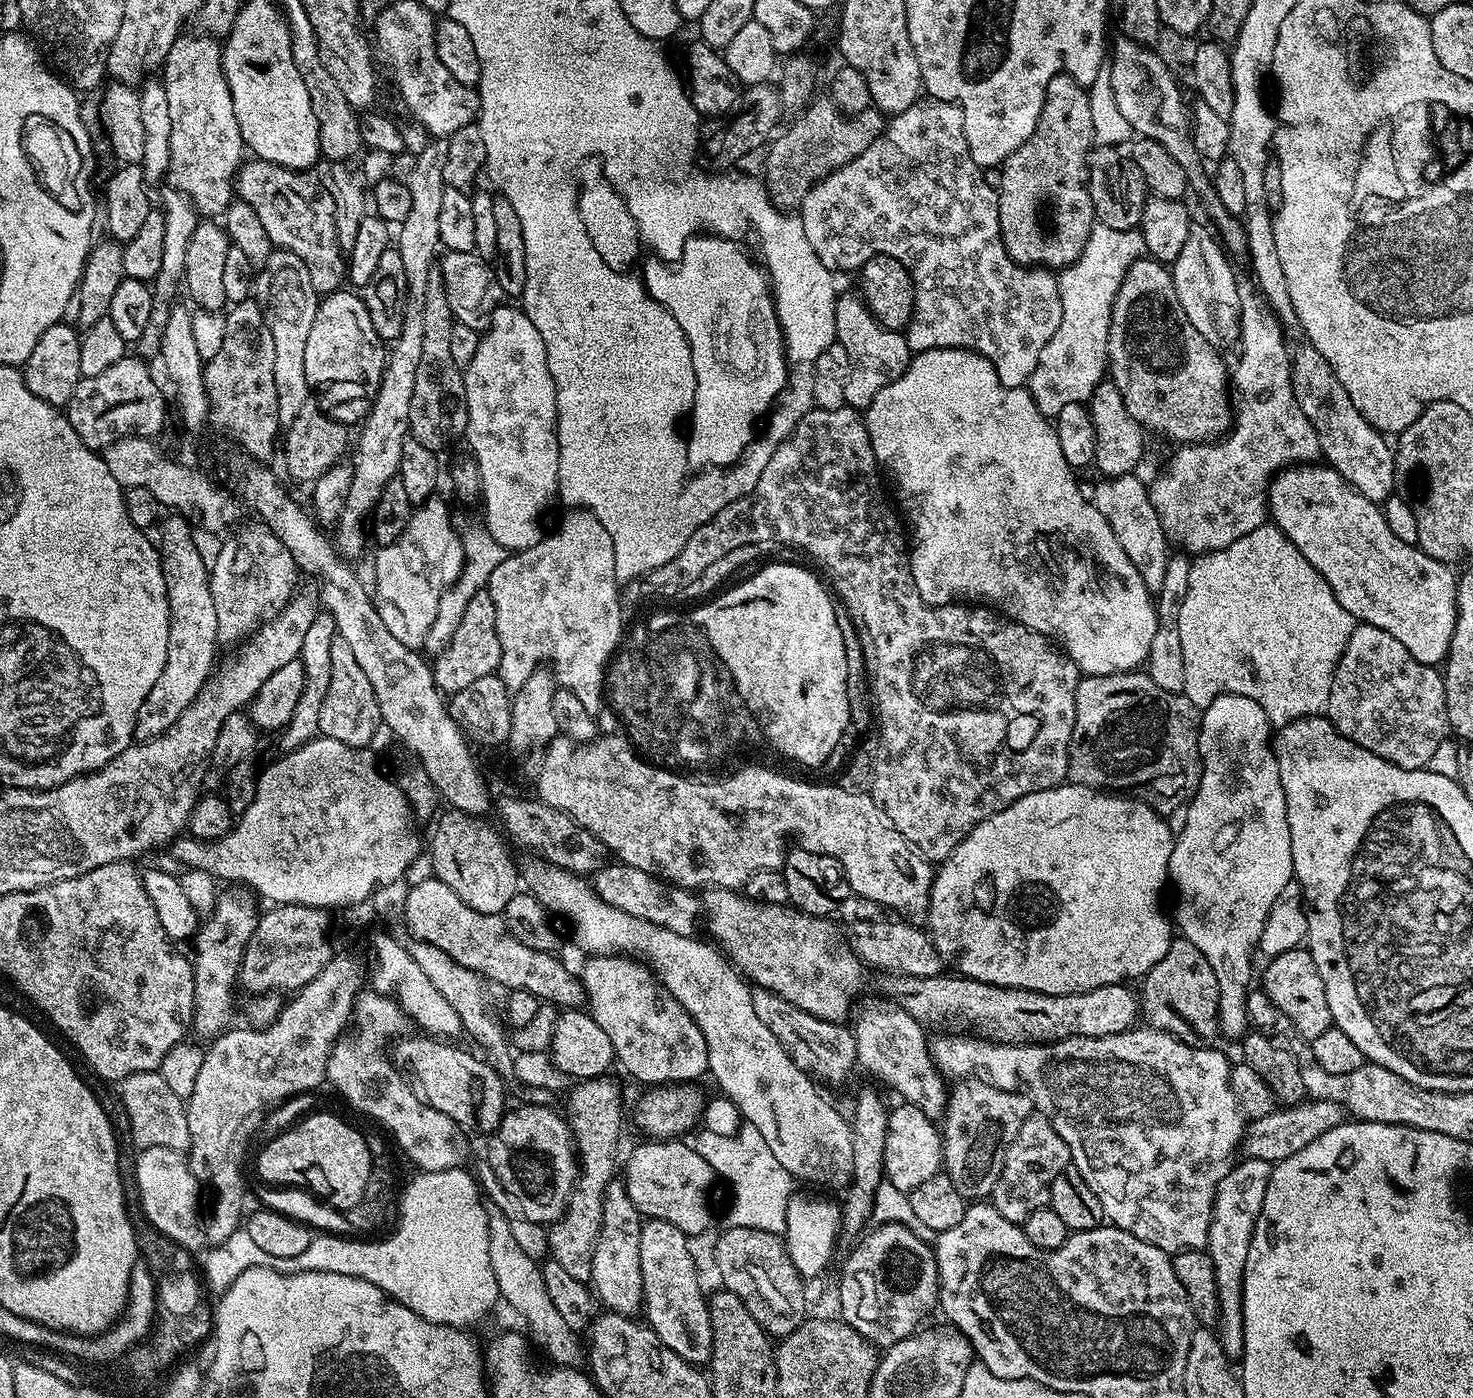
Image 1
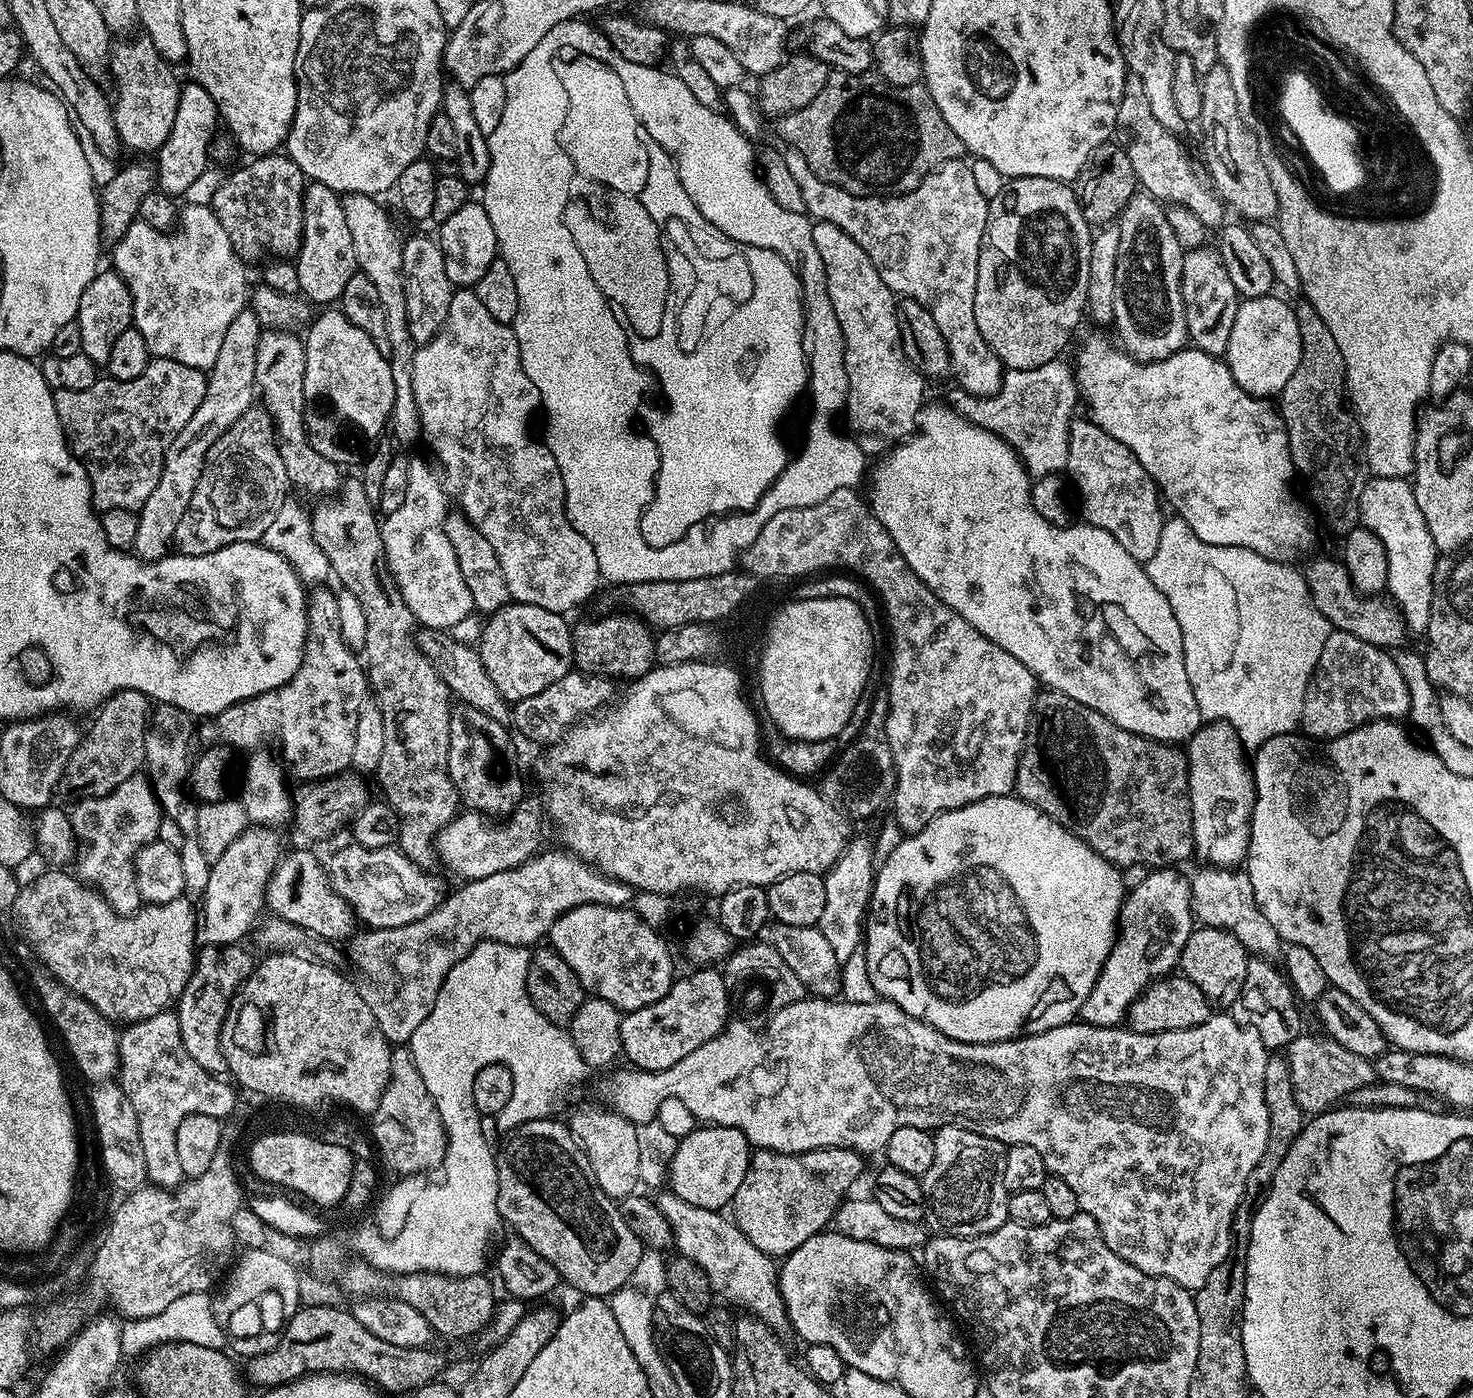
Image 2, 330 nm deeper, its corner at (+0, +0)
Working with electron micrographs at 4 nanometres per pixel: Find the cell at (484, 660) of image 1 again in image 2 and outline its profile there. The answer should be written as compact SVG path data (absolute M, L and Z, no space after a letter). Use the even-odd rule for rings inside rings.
M509 602L483 621L478 643L480 660L486 674L490 676L491 682L494 682L494 686L505 700L515 702L522 698L530 698L530 694L540 694L542 690L546 690L546 686L558 682L558 678L573 671L572 628L564 620L567 619L561 613L551 612L542 606Z

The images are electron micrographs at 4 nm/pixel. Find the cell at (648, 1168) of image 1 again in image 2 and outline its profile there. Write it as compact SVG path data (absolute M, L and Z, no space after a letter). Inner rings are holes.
M822 1148L814 1152L753 1151L746 1178L738 1186L730 1205L737 1228L768 1256L783 1258L802 1242L819 1236L833 1223L856 1175L864 1168L865 1157L850 1148Z

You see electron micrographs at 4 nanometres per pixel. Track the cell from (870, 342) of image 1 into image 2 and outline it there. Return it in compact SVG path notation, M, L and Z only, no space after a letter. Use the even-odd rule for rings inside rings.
M815 221L815 223L813 223L812 237L814 238L814 250L818 250L818 254L822 258L822 266L826 270L826 286L830 294L830 302L834 306L834 313L837 314L838 324L842 330L842 338L845 339L845 362L846 374L848 375L848 400L846 405L848 424L857 432L855 435L858 437L859 446L864 451L865 457L872 458L872 456L876 455L876 457L879 457L881 454L887 453L897 442L907 440L909 436L917 431L918 421L922 415L922 405L925 403L924 384L926 385L926 380L906 358L904 347L902 346L902 338L898 330L898 318L896 317L897 297L886 286L886 282L882 282L882 274L874 266L874 262L870 262L866 250L862 250L862 246L858 246L858 242L854 242L854 238L850 238L850 234L846 234L846 230L834 226L834 222Z

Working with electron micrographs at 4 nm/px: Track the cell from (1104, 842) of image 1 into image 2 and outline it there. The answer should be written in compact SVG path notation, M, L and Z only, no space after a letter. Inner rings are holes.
M1015 794L1010 796L991 796L985 800L979 800L973 804L967 804L949 812L942 812L939 816L935 816L922 830L905 835L901 844L894 850L890 858L885 860L885 864L877 871L874 877L872 896L868 903L868 911L865 915L865 927L862 932L864 937L862 945L867 956L868 976L870 976L870 980L873 982L876 995L886 1000L892 1000L902 1010L906 1010L906 1014L910 1014L919 1020L925 1020L930 1026L934 1026L934 1030L946 1034L946 1038L957 1040L963 1044L993 1044L994 1042L1002 1042L1003 1040L1015 1040L1017 1036L1030 1036L1034 1032L1045 1032L1063 1024L1073 1023L1079 1017L1080 1007L1084 1005L1086 998L1090 998L1090 990L1094 990L1094 982L1098 978L1098 974L1102 970L1102 966L1106 962L1110 950L1116 945L1120 909L1124 907L1124 897L1126 895L1125 889L1116 888L1116 883L1120 880L1119 875L1121 876L1121 873L1115 864L1108 864L1088 843L1080 840L1074 833L1068 832L1053 817L1046 815L1040 809L1036 809ZM884 900L900 901L897 902L896 908L888 908L888 904Z

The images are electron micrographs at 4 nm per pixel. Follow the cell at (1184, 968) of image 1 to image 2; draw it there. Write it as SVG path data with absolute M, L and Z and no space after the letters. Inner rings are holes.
M1196 926L1193 927L1190 938L1182 950L1178 968L1186 979L1194 982L1198 990L1202 990L1202 994L1206 994L1213 1009L1228 1010L1246 982L1246 966L1249 959L1250 954L1242 946L1242 942L1234 938L1234 934L1221 928Z

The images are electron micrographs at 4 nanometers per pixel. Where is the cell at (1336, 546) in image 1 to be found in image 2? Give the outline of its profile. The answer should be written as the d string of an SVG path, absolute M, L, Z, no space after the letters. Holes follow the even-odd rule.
M1088 336L1084 340L1084 345L1076 352L1076 364L1074 363L1074 375L1076 378L1076 391L1082 404L1088 407L1087 415L1093 424L1097 424L1110 438L1118 438L1118 442L1126 445L1142 462L1142 470L1150 474L1150 478L1156 483L1157 489L1162 493L1167 507L1173 508L1173 513L1178 514L1179 519L1190 526L1194 534L1207 544L1214 546L1238 546L1239 548L1249 548L1258 554L1262 554L1268 560L1287 561L1287 556L1296 556L1299 552L1308 552L1316 544L1316 528L1312 525L1313 513L1309 505L1303 499L1296 500L1296 492L1292 489L1292 455L1288 445L1288 430L1284 427L1284 421L1277 409L1270 406L1267 399L1260 399L1249 394L1234 380L1231 371L1225 361L1219 356L1211 356L1202 350L1191 346L1185 346L1179 352L1175 352L1170 358L1165 360L1136 360L1129 356L1127 352L1119 347L1112 348L1112 344L1104 336Z

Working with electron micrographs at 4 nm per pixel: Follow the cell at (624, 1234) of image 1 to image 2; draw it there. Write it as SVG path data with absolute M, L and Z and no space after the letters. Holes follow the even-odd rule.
M607 1106L580 1108L572 1117L567 1117L566 1123L587 1154L590 1166L594 1170L594 1178L606 1195L620 1202L641 1187L638 1174L640 1134L637 1125L622 1118Z

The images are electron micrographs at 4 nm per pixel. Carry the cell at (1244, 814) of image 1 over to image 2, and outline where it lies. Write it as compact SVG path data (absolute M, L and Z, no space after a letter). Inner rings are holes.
M1208 722L1192 735L1186 744L1188 757L1188 797L1192 803L1192 850L1195 859L1213 868L1235 868L1245 863L1250 842L1252 807L1256 787L1252 781L1249 761L1244 761L1246 750L1228 724Z

